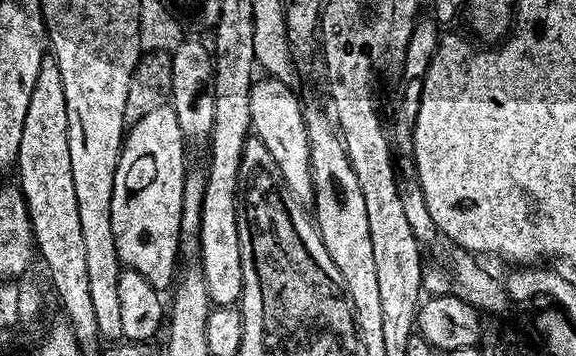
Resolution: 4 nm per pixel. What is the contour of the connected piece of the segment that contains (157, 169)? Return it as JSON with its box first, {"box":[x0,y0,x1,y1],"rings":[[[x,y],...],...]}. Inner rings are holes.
{"box":[112,105,189,292],"rings":[[[169,105],[150,110],[136,123],[130,124],[120,153],[116,176],[113,179],[112,229],[113,241],[124,268],[141,273],[156,291],[166,292],[166,287],[176,278],[175,259],[180,258],[179,230],[181,229],[182,187],[189,174],[187,159],[183,156],[185,140],[177,113]]]}

